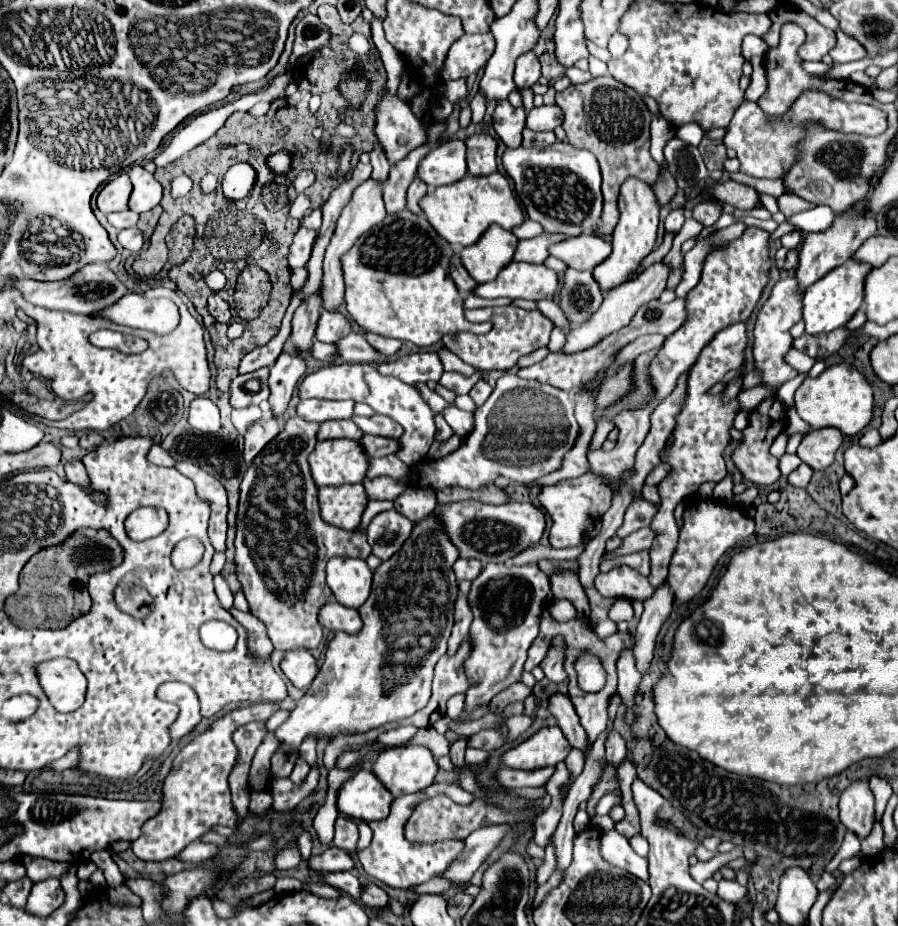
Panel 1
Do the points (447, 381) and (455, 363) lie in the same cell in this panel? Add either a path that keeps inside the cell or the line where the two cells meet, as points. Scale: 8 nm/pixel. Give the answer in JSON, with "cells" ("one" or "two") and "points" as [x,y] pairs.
{"cells":"two","points":[[445,371],[456,371],[462,373],[463,375],[471,376],[476,370]]}

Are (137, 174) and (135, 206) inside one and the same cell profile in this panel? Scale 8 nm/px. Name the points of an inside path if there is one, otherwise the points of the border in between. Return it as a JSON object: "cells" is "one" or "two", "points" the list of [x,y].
{"cells":"one","points":[[140,190]]}

